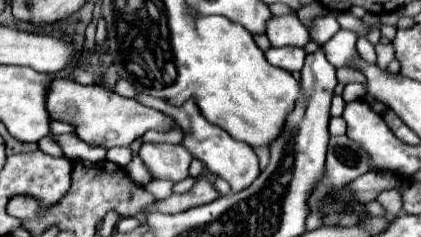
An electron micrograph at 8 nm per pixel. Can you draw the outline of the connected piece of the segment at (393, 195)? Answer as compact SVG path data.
M389 189L389 191L379 193L377 201L379 201L393 217L397 217L397 215L403 211L403 197L401 197L401 193L399 193L397 189Z

